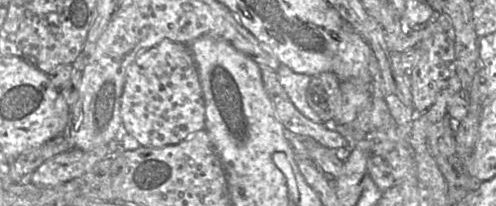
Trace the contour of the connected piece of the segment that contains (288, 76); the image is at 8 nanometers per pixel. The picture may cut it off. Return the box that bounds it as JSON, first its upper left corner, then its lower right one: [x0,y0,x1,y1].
[275,65,322,123]

